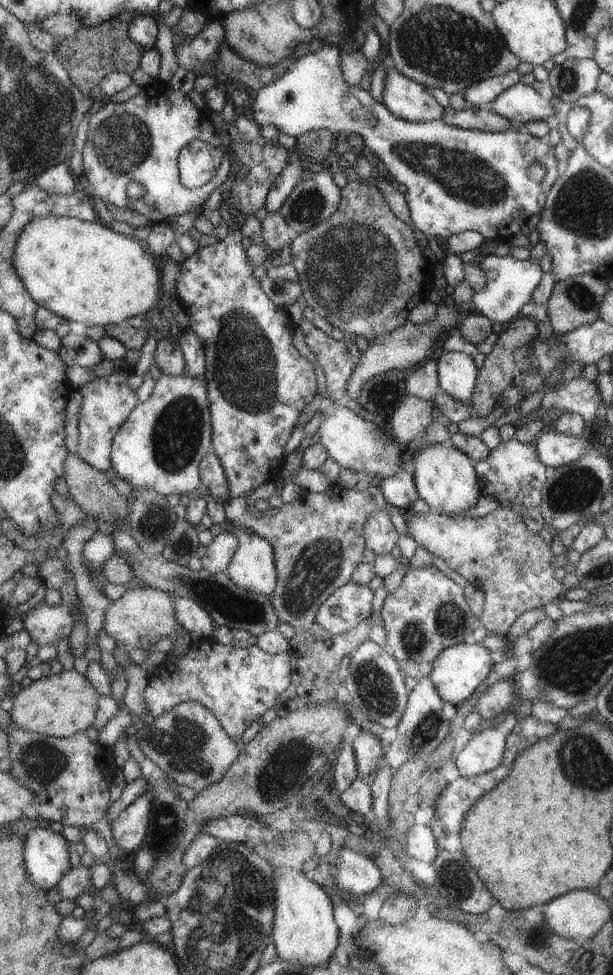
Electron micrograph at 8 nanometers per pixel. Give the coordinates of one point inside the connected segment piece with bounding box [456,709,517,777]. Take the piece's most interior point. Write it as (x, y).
(483, 749)

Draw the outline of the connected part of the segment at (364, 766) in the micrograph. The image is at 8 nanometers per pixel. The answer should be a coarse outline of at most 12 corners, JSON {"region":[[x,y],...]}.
{"region":[[362,730],[354,740],[358,776],[373,777],[385,748]]}

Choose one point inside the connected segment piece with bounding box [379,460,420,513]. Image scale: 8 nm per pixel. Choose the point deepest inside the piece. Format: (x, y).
(400, 491)

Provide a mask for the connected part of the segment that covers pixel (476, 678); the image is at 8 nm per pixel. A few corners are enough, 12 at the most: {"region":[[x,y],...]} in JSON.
{"region":[[463,641],[434,660],[429,677],[457,708],[491,670],[487,649]]}

